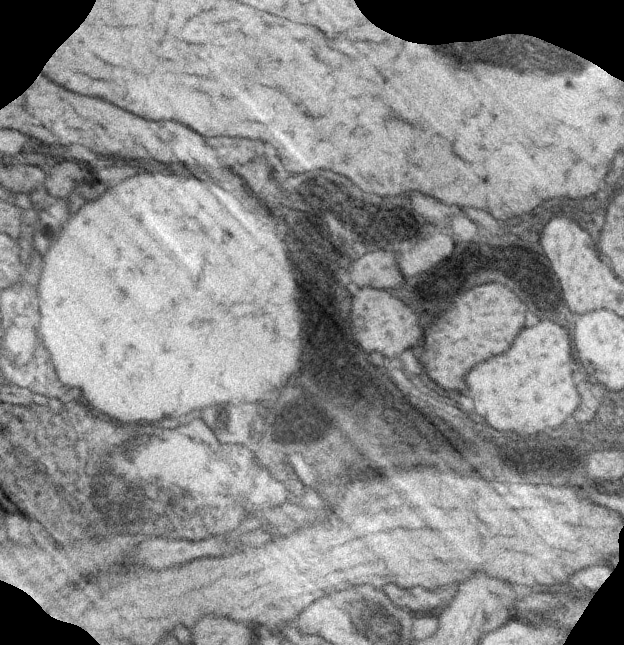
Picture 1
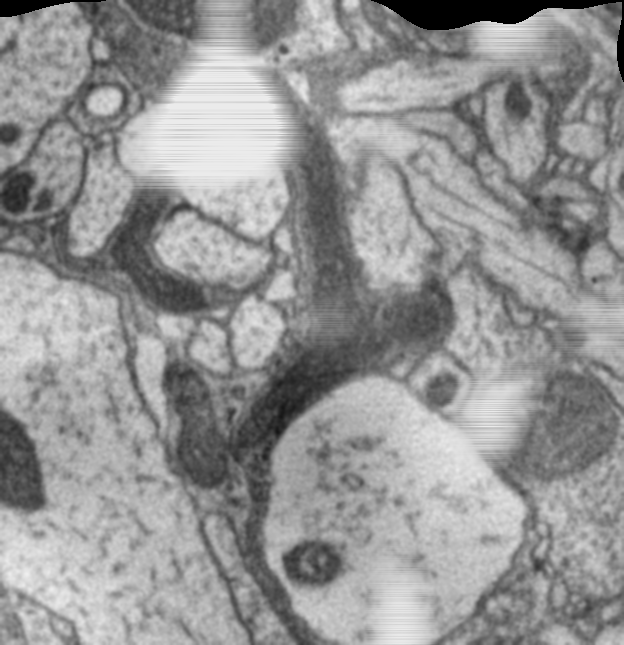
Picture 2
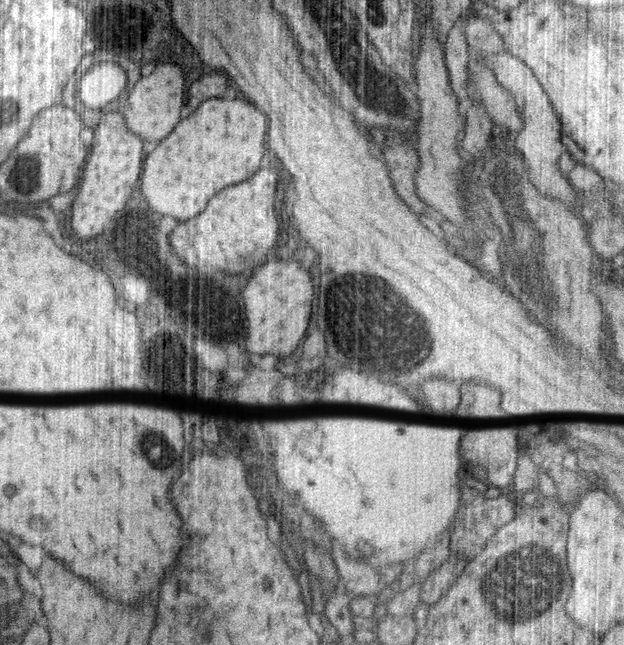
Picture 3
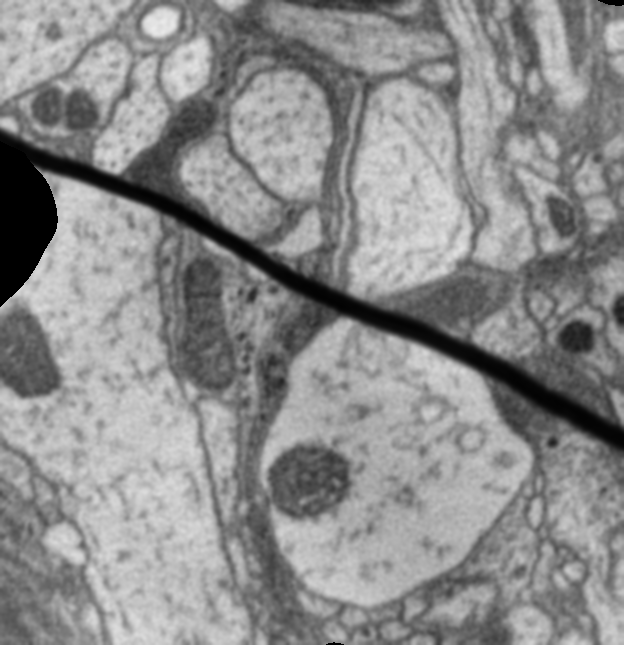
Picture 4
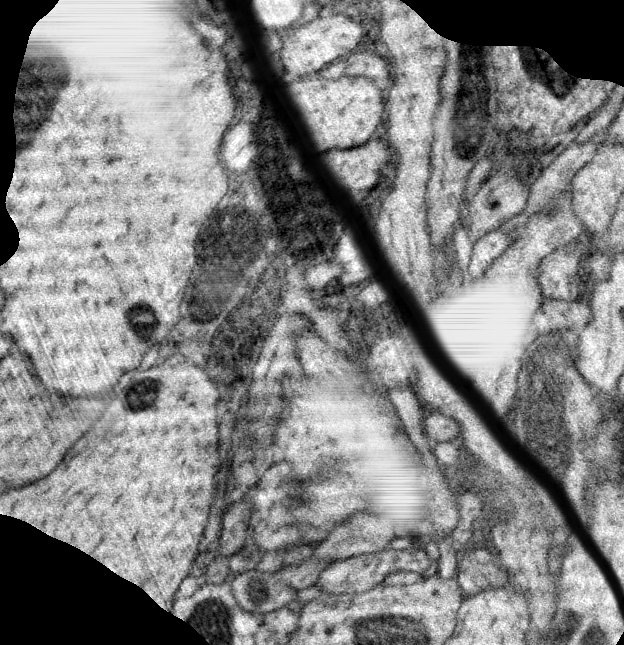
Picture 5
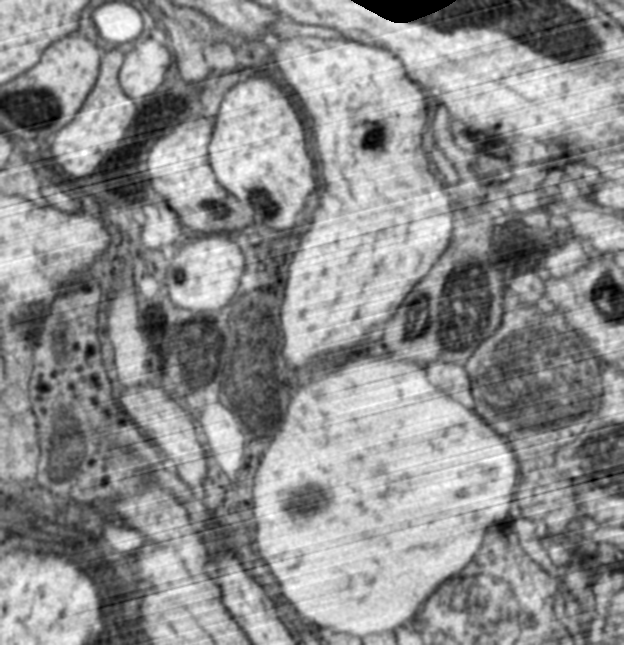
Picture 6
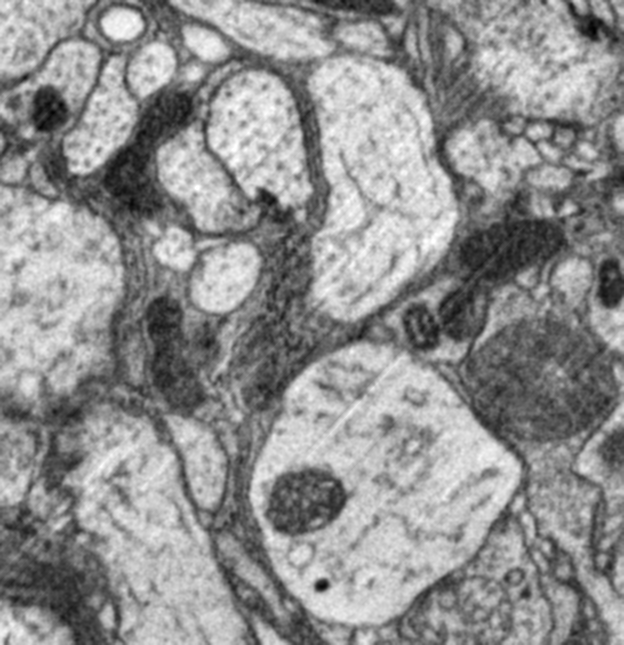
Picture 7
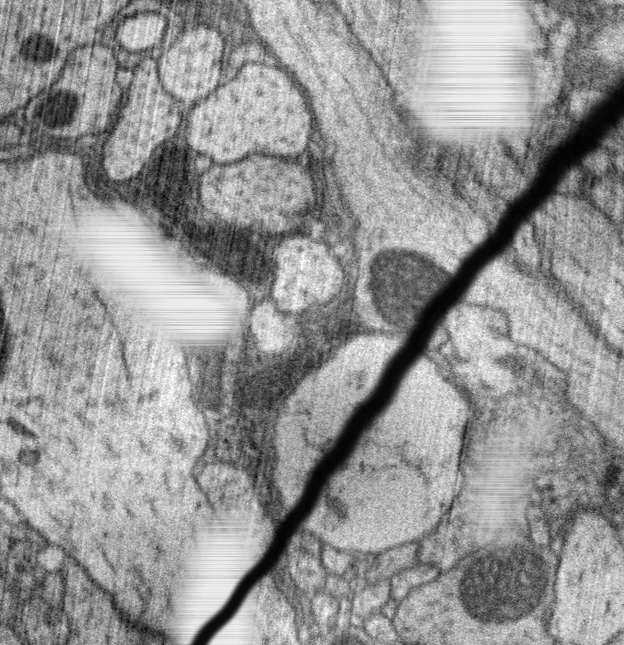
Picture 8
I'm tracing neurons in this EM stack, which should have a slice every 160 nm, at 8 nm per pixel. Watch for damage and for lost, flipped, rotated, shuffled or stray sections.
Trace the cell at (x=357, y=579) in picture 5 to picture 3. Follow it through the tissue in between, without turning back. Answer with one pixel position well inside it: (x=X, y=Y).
(x=433, y=587)

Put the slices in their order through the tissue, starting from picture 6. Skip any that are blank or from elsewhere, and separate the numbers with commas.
6, 7, 4, 2, 1, 8, 3, 5

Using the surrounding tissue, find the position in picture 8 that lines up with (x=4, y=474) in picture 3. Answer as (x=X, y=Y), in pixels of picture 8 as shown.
(x=20, y=445)

